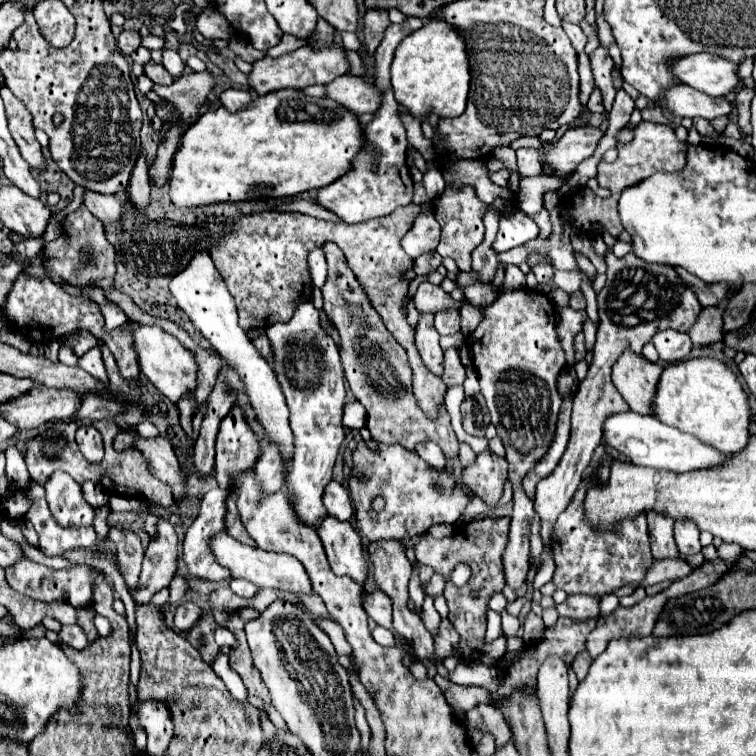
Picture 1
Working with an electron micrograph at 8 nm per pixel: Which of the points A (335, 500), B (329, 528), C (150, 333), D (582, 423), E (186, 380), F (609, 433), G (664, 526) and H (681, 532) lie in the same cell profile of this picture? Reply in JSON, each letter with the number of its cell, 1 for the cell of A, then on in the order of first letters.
{"A":1,"B":2,"C":3,"D":4,"E":3,"F":5,"G":6,"H":7}

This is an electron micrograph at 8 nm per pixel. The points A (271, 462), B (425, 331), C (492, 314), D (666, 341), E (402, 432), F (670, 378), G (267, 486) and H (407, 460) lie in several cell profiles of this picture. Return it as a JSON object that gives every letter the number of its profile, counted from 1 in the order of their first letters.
{"A":1,"B":2,"C":3,"D":4,"E":5,"F":6,"G":1,"H":7}

